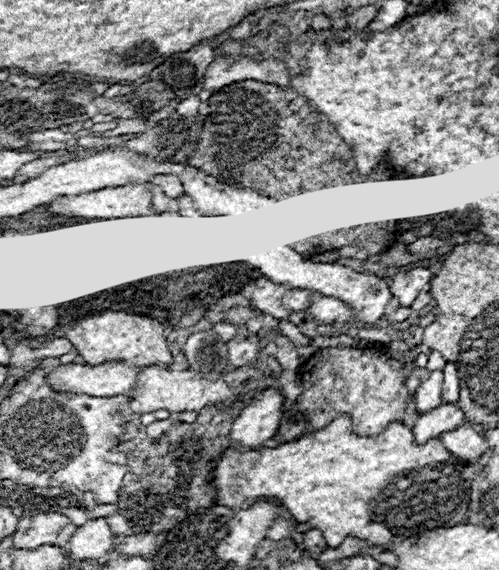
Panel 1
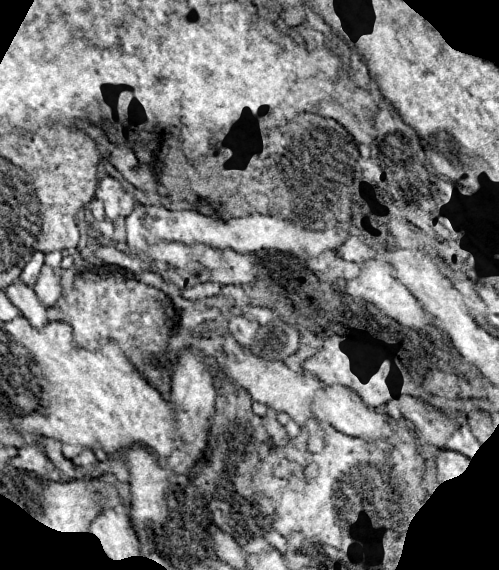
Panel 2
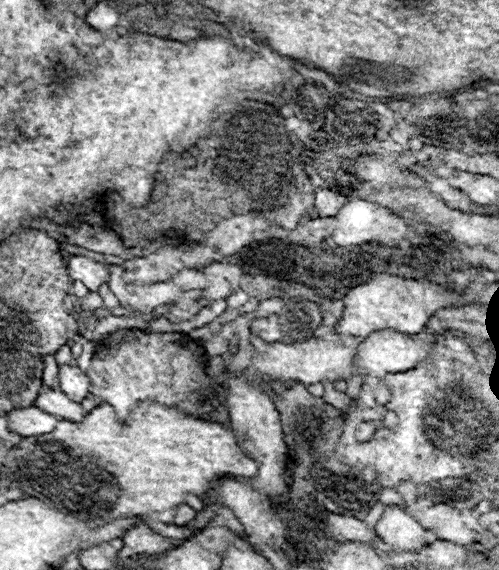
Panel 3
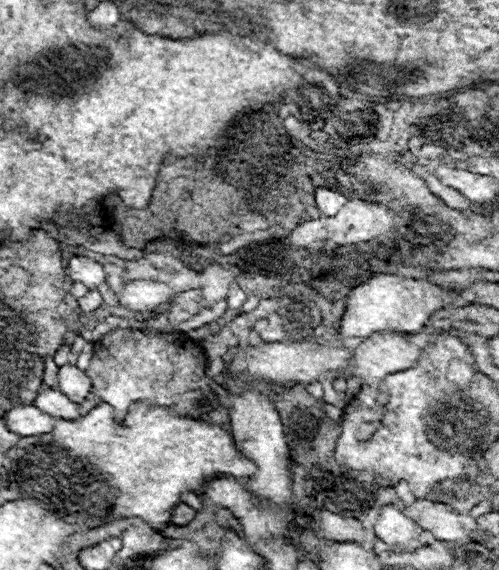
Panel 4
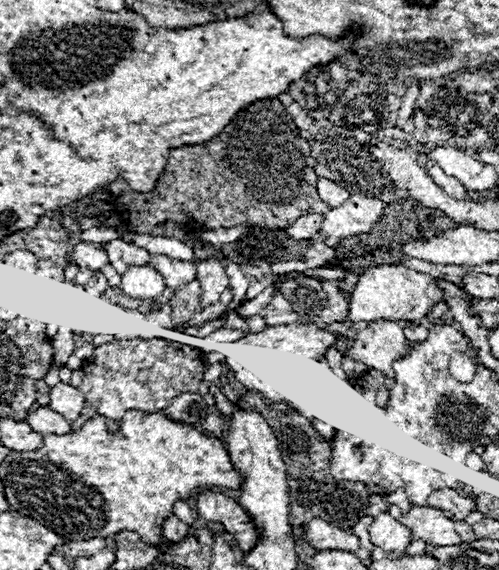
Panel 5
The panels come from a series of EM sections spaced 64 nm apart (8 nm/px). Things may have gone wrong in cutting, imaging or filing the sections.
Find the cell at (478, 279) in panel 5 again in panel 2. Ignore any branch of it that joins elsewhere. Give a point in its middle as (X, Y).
(480, 423)

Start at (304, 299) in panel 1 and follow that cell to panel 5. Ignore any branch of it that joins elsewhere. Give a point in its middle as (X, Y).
(175, 272)

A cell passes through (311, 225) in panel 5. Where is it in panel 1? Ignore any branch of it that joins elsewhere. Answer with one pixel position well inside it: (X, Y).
(159, 204)

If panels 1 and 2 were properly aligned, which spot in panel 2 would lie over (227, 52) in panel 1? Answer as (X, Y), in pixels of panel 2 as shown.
(365, 105)

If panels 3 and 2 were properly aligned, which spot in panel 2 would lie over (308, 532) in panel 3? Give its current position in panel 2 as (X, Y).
(185, 530)

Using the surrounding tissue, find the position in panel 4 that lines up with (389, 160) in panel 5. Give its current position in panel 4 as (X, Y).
(385, 170)

